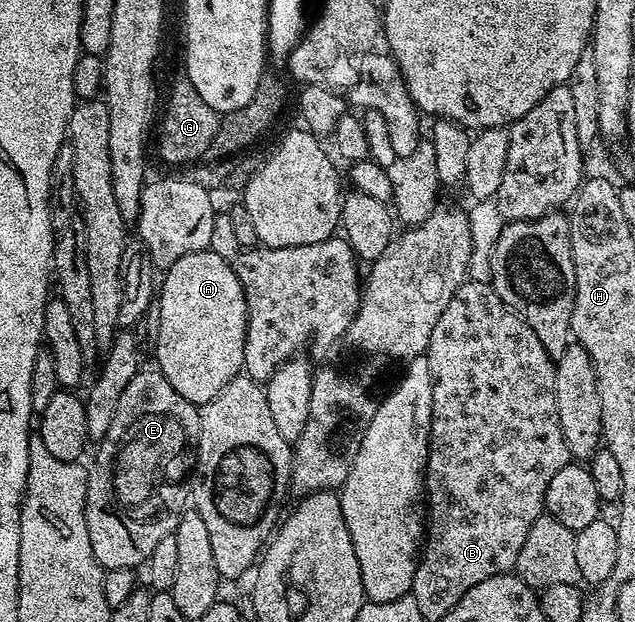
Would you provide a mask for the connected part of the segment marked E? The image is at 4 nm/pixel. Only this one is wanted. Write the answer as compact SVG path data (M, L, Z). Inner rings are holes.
M139 368L138 374L124 387L124 395L120 395L120 404L116 407L116 415L112 419L112 427L108 427L108 435L104 435L102 441L97 442L94 453L94 466L88 469L88 487L86 488L86 522L88 523L88 539L92 543L92 555L102 564L103 570L108 569L132 569L137 570L145 566L148 555L152 555L152 550L156 548L156 543L164 539L164 535L173 533L180 523L180 515L185 513L188 502L192 497L192 474L194 464L198 462L198 432L200 431L200 419L198 414L199 406L188 403L180 395L176 395L176 387L164 379L164 375L159 373L157 368Z

